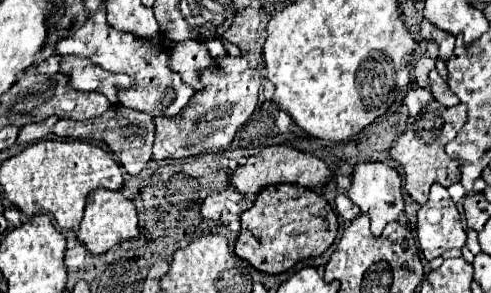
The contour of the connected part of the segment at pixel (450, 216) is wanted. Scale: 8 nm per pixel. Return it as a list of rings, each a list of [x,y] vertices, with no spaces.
[[[439,183],[431,187],[429,201],[421,205],[417,217],[417,241],[427,261],[465,245],[467,235],[461,225],[461,215],[447,189]]]

